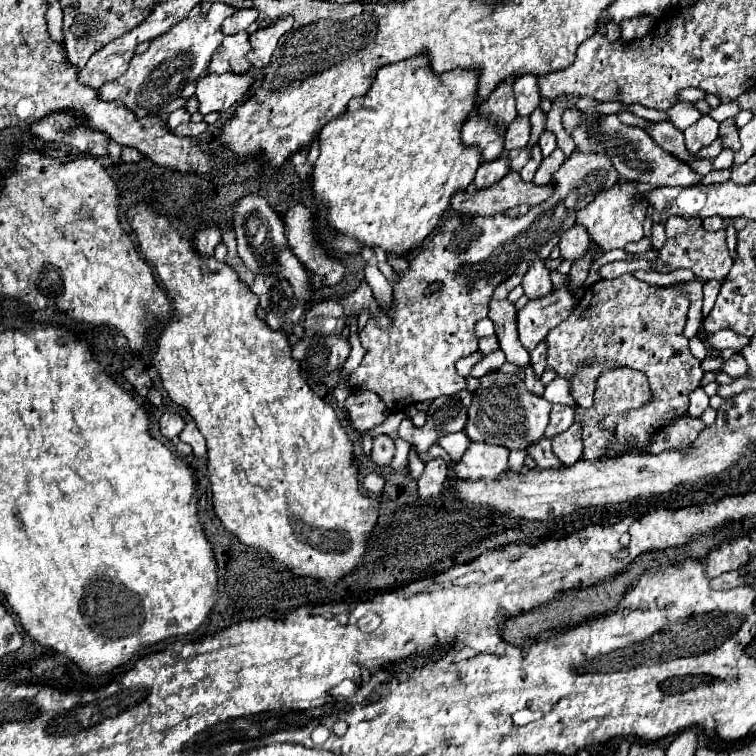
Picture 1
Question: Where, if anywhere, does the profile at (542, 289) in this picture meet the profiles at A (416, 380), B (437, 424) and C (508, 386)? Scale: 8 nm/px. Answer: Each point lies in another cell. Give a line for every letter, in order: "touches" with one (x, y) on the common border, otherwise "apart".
A: touches (536, 259)
B: apart
C: apart

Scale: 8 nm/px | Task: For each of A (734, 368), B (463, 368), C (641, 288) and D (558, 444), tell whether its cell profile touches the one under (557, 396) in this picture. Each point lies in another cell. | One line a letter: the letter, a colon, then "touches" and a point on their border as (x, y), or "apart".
A: apart
B: apart
C: touches (570, 387)
D: apart

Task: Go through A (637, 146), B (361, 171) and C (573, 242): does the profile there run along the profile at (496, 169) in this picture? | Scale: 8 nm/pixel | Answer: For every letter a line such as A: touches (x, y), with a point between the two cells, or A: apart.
A: apart
B: touches (475, 174)
C: apart

